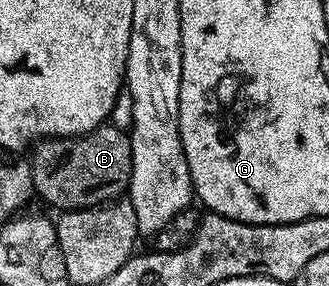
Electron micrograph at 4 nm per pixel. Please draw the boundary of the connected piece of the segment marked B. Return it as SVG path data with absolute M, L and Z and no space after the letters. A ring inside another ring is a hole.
M107 122L84 136L43 140L33 149L34 191L62 212L96 208L117 201L130 186L132 150L130 137Z

